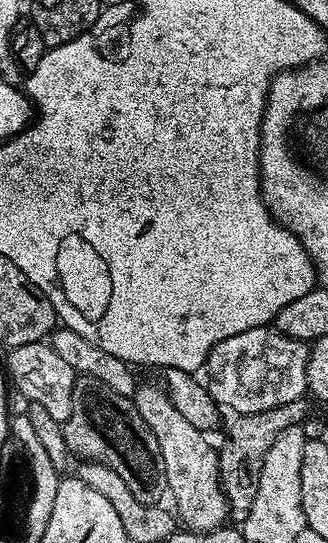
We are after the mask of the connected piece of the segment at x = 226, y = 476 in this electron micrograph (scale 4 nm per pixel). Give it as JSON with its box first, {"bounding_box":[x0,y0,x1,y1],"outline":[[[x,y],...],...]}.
{"bounding_box":[217,398,310,522],"outline":[[[302,398],[283,406],[275,406],[271,410],[263,410],[259,414],[232,417],[233,421],[225,432],[225,441],[219,444],[217,453],[221,489],[229,507],[230,521],[243,522],[247,514],[251,514],[251,505],[255,503],[255,494],[259,490],[259,470],[263,470],[263,458],[267,458],[271,442],[275,442],[275,438],[290,423],[291,418],[305,418],[310,415],[308,403],[310,404],[308,399]]]}

